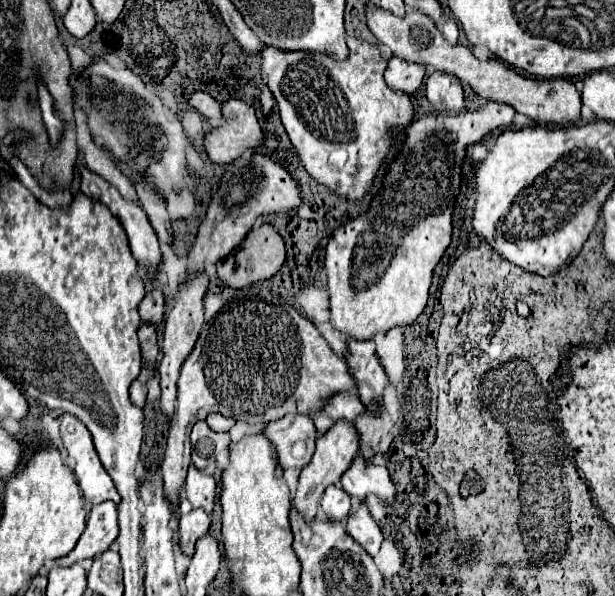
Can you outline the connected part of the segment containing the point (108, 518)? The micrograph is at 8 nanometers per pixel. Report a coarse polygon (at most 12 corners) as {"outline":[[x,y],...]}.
{"outline":[[116,504],[92,508],[86,530],[58,566],[94,558],[118,536]]}

